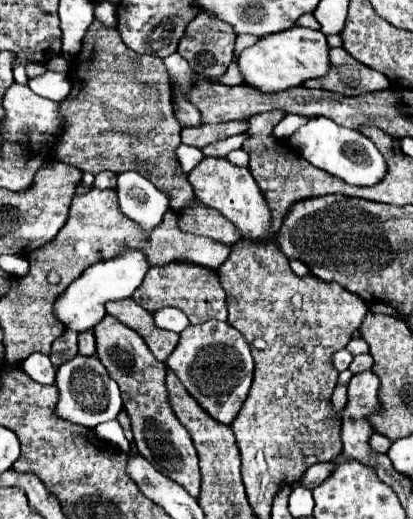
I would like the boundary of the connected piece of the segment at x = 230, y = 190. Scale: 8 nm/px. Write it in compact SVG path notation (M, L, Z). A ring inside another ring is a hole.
M206 156L202 164L198 164L198 168L194 168L188 174L188 180L194 188L196 198L204 202L206 206L220 210L230 222L234 222L234 226L242 232L244 238L250 238L250 240L272 240L274 238L270 236L268 204L264 202L264 196L248 168L234 166L228 158Z

